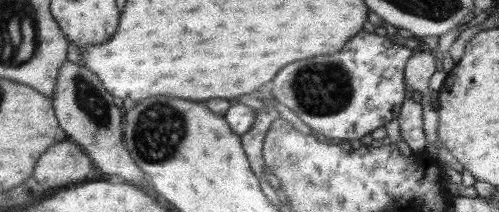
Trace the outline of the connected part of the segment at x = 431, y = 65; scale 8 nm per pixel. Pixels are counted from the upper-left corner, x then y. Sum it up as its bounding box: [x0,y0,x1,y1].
[404,47,437,99]

